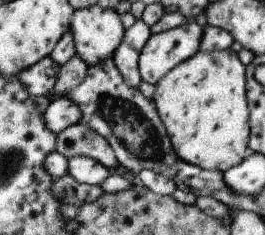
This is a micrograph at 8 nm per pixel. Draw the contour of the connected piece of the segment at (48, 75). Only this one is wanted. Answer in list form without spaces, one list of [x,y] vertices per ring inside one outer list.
[[[48,55],[29,68],[17,73],[26,91],[33,96],[51,96],[59,65]]]

